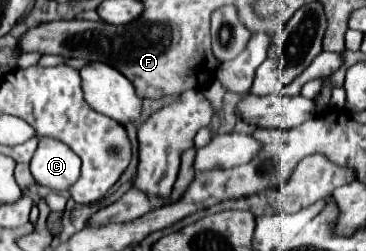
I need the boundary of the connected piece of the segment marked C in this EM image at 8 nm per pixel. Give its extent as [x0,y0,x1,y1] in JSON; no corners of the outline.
[31,137,81,193]

